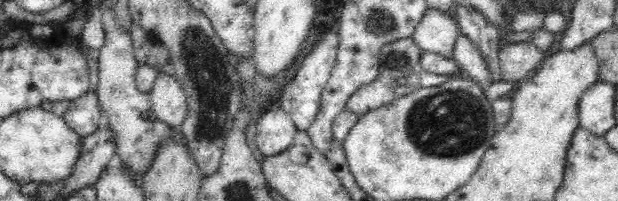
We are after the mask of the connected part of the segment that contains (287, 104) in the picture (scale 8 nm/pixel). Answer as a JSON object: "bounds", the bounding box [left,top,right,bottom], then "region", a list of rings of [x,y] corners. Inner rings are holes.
{"bounds":[279,25,339,131],"region":[[[336,25],[329,33],[322,36],[319,43],[313,46],[312,51],[303,59],[303,63],[301,63],[299,71],[293,77],[293,81],[287,83],[281,96],[279,96],[279,106],[291,116],[295,127],[299,131],[305,131],[314,122],[316,115],[319,113],[323,90],[336,63],[335,57],[339,45],[339,40],[337,39],[338,27]]]}

